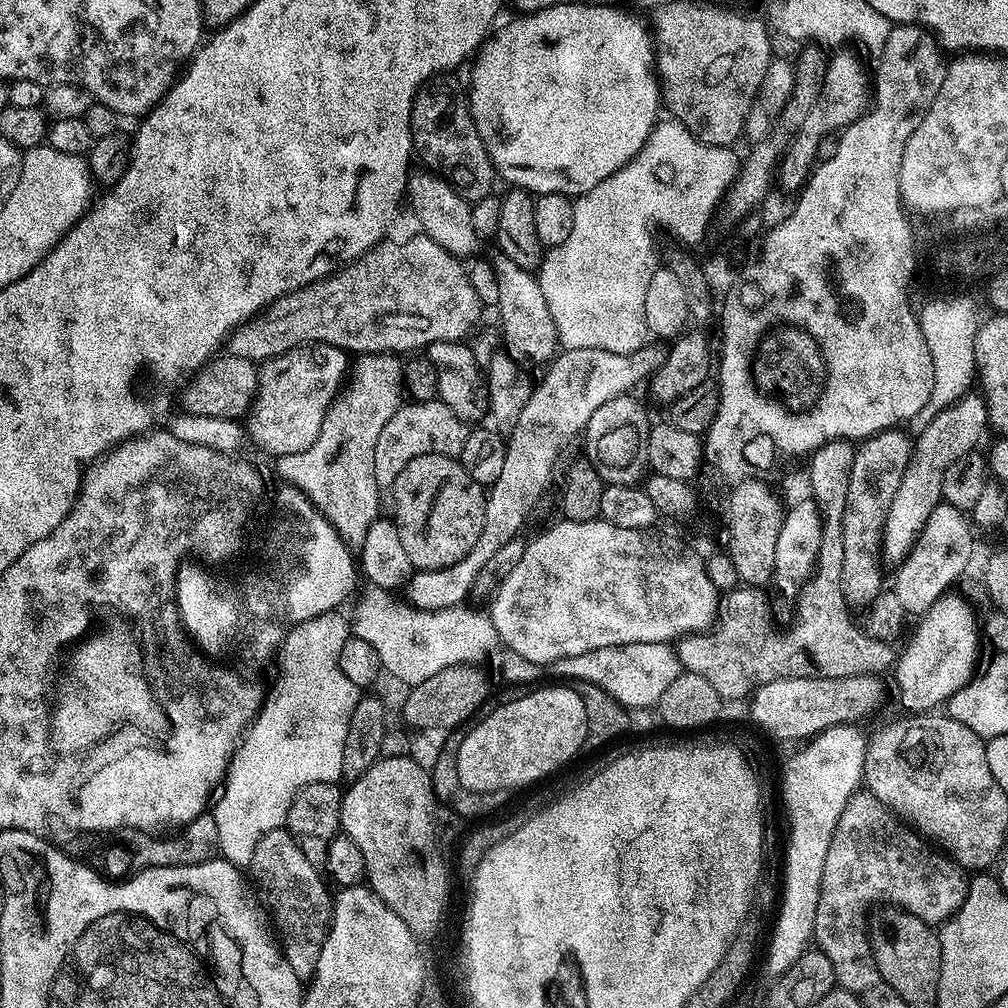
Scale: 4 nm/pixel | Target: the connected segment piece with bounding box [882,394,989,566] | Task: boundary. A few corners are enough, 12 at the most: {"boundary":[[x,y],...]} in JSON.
{"boundary":[[980,394],[942,410],[915,437],[890,502],[885,565],[910,554],[942,474],[989,427]]}

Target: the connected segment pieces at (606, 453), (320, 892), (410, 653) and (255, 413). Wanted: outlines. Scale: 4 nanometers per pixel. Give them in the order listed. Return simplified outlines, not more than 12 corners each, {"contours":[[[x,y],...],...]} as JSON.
{"contours":[[[629,394],[602,402],[582,433],[605,485],[639,485],[650,419]],[[288,831],[254,846],[246,872],[302,982],[334,903]],[[365,587],[350,628],[404,686],[498,646],[487,611]],[[303,344],[263,361],[247,435],[310,450],[349,353]]]}

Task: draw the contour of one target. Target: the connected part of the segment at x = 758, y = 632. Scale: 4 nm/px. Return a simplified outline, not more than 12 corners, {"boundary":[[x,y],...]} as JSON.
{"boundary":[[835,575],[799,588],[789,628],[760,586],[675,645],[725,701],[787,676],[889,671]]}

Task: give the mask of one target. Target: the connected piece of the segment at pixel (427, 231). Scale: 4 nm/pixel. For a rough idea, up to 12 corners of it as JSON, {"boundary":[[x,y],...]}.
{"boundary":[[435,172],[406,187],[419,231],[457,258],[482,244],[472,204]]}

